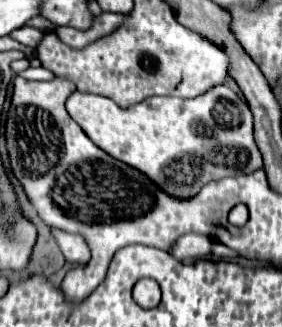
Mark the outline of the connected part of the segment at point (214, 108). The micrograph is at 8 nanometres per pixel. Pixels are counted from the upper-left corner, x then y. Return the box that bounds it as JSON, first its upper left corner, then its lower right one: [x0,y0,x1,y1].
[66,85,262,199]

